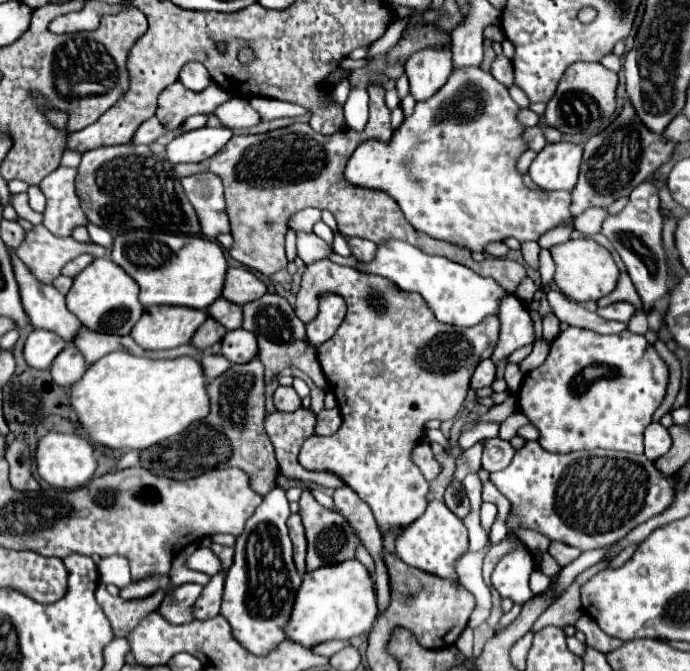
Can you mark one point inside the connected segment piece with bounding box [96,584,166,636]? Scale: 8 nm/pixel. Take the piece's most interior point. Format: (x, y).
(123, 614)

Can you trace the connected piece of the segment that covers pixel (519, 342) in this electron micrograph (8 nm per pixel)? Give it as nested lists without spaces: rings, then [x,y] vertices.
[[[510,294],[500,304],[500,342],[496,344],[496,350],[492,354],[494,364],[510,356],[516,348],[522,348],[532,342],[534,342],[534,326],[528,314],[528,306],[524,306],[522,300]]]

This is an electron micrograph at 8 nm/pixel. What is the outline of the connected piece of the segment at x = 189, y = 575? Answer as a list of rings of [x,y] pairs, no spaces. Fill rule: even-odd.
[[[196,544],[188,546],[182,550],[182,554],[176,556],[174,564],[172,564],[172,570],[170,570],[170,586],[176,588],[176,586],[182,586],[182,584],[202,584],[206,586],[210,582],[210,576],[202,574],[202,572],[194,572],[194,570],[188,570],[188,566],[184,566],[184,558],[188,556],[188,552],[196,550]]]

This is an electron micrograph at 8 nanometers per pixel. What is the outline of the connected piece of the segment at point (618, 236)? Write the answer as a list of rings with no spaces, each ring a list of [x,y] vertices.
[[[642,182],[632,190],[626,208],[616,216],[608,216],[602,224],[602,234],[610,238],[622,262],[626,264],[628,274],[642,298],[646,314],[668,292],[668,264],[662,248],[662,218],[658,208],[660,200],[656,198],[656,190],[652,190],[648,182]]]

